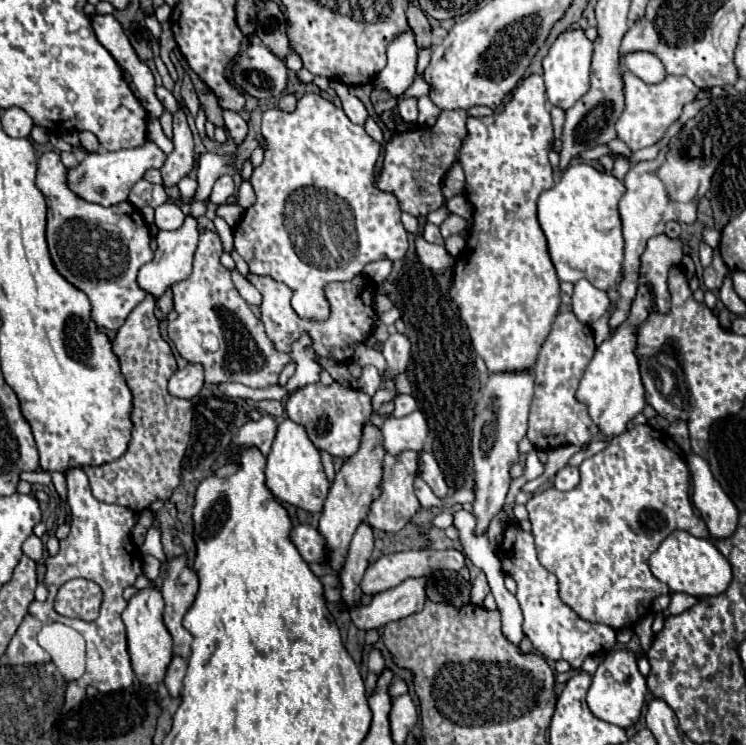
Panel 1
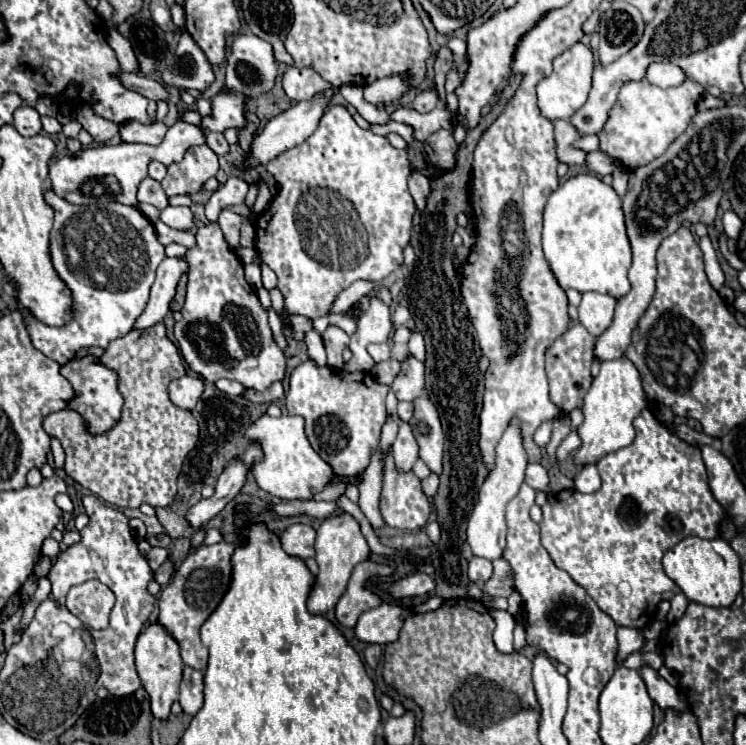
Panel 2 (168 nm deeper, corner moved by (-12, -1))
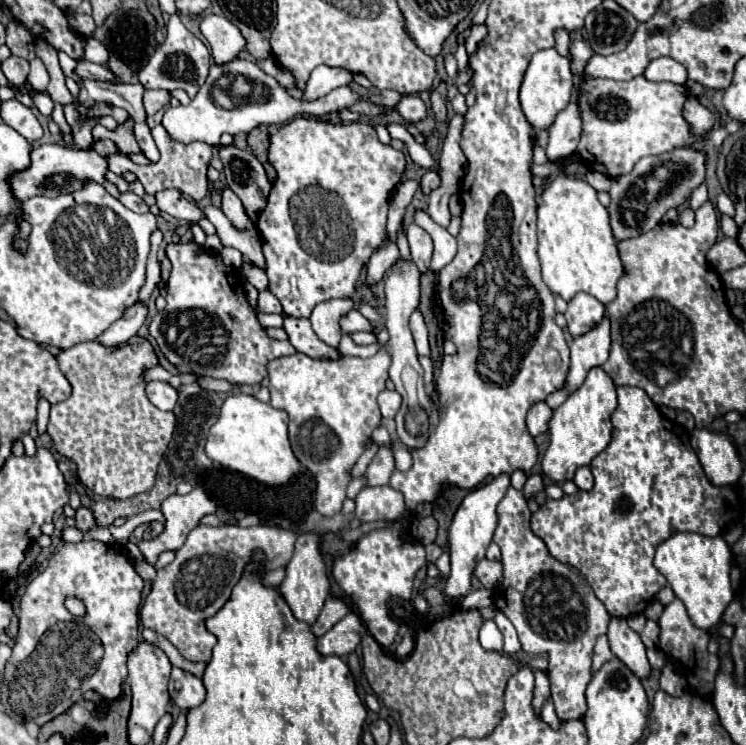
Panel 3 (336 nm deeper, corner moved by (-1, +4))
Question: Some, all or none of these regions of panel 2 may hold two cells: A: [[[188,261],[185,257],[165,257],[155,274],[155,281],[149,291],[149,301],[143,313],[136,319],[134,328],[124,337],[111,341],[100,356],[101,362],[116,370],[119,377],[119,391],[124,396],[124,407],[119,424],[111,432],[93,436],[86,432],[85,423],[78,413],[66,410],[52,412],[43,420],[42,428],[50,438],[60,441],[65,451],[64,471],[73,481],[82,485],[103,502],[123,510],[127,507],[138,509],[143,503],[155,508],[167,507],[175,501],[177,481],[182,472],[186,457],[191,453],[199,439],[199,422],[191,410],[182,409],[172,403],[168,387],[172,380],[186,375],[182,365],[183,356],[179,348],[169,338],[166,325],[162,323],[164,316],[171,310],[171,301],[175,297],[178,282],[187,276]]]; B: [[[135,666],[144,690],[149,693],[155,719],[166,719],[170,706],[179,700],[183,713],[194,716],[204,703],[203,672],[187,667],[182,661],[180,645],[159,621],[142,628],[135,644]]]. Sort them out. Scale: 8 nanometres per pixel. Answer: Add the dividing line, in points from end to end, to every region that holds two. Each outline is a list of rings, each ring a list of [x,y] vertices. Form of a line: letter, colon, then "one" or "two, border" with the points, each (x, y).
A: two, border (161, 322), (156, 322), (147, 329), (133, 328)
B: two, border (185, 666), (182, 670), (178, 688), (179, 699)

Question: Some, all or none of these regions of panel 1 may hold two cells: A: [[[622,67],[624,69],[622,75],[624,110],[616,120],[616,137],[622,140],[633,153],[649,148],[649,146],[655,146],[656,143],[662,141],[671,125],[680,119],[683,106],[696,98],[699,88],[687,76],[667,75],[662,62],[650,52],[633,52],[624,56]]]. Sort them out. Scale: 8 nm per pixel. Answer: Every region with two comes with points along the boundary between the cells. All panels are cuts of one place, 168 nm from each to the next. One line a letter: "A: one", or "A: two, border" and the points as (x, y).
A: two, border (624, 70), (631, 71), (647, 83), (657, 83), (667, 75)

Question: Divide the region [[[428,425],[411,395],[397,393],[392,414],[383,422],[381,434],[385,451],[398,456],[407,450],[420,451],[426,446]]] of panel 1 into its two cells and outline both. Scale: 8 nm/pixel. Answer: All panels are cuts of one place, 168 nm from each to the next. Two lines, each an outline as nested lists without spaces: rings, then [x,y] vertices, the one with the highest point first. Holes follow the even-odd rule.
[[[397,393],[396,399],[394,399],[394,408],[392,412],[392,417],[403,418],[411,412],[417,410],[417,402],[411,395],[406,395],[402,393]]]
[[[411,412],[403,418],[394,418],[392,415],[383,422],[381,434],[385,451],[398,456],[407,450],[420,451],[426,446],[428,425],[422,412]]]

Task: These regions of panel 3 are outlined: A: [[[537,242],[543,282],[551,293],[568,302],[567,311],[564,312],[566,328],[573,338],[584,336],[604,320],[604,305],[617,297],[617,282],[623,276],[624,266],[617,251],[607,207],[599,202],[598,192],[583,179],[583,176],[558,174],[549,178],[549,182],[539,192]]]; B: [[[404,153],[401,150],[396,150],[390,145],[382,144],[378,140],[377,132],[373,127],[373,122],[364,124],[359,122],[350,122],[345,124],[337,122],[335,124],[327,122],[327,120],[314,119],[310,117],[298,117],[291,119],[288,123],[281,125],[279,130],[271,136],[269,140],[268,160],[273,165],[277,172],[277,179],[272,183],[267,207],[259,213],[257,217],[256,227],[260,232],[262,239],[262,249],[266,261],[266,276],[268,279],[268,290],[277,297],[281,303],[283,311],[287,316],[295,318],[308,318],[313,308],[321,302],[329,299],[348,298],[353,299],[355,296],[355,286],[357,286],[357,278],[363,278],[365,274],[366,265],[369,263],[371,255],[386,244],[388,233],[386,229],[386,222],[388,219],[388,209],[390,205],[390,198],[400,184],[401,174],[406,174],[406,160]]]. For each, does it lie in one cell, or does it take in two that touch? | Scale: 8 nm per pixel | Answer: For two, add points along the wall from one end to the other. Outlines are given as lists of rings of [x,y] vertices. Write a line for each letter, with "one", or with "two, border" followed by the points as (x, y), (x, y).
A: two, border (568, 302), (578, 292), (584, 291), (593, 295), (603, 305)
B: one

